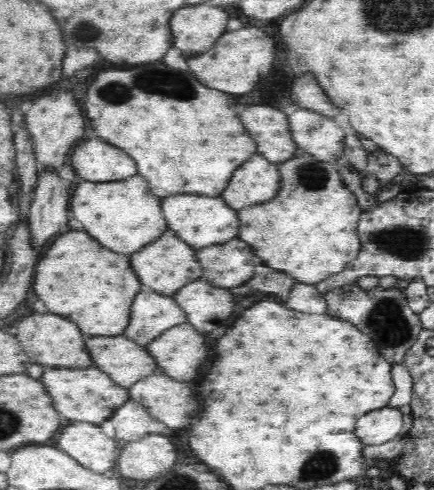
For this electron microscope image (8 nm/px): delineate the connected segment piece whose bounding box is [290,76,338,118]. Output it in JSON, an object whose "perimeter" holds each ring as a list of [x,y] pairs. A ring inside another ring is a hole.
{"perimeter":[[[310,76],[296,78],[292,82],[292,88],[290,88],[290,98],[296,102],[296,106],[312,110],[322,117],[332,118],[338,112],[338,108],[330,104],[330,100],[326,98],[324,90],[318,86],[318,82],[316,82],[314,76],[312,78]]]}

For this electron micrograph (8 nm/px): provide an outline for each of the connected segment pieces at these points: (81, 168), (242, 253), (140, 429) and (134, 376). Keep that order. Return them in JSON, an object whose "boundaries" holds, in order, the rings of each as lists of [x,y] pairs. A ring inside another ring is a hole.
{"boundaries":[[[[88,138],[74,146],[70,164],[76,176],[83,181],[110,182],[136,174],[134,162],[120,148],[114,148],[102,140]]],[[[238,238],[224,244],[206,246],[196,252],[196,258],[202,266],[202,276],[220,288],[240,286],[248,280],[248,276],[252,276],[254,266],[262,262],[258,256],[254,256],[250,246]]],[[[128,398],[120,406],[114,409],[109,416],[115,430],[115,438],[122,442],[137,441],[150,434],[152,419],[147,409],[136,401]]],[[[90,336],[84,338],[84,344],[94,362],[92,366],[102,370],[122,388],[130,388],[138,379],[152,374],[158,368],[145,347],[138,346],[125,336]]]]}

